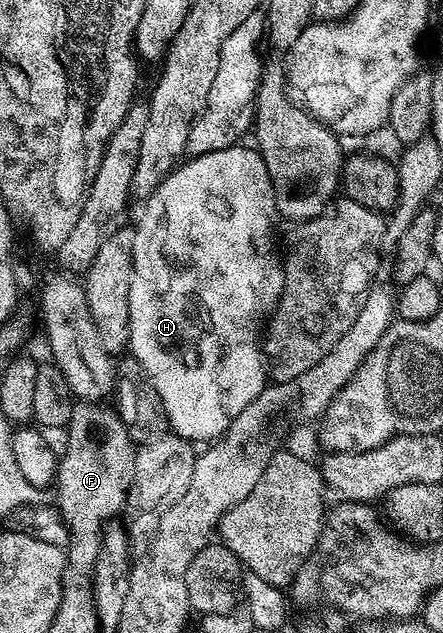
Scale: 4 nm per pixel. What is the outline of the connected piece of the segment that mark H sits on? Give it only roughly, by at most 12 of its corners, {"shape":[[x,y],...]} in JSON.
{"shape":[[257,148],[183,160],[134,231],[129,352],[210,443],[286,282]]}

